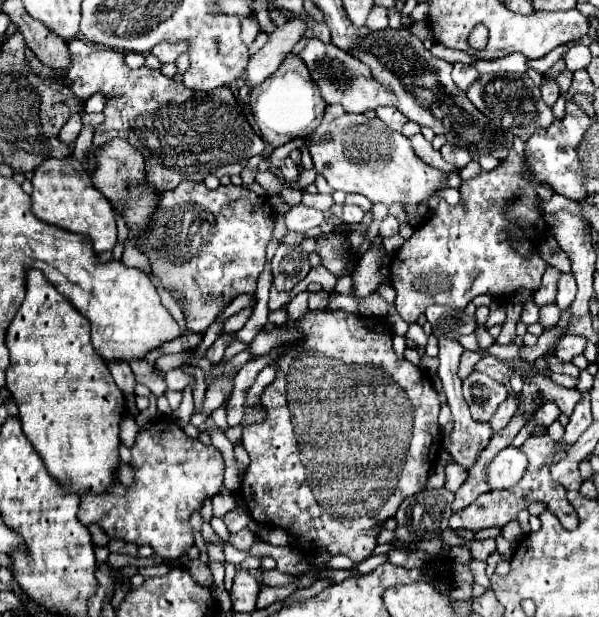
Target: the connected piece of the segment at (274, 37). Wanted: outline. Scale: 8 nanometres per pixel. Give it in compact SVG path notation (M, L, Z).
M289 18L281 28L275 28L269 34L267 44L255 54L251 56L249 64L247 64L247 82L251 86L261 84L267 76L271 76L281 60L285 60L285 56L293 50L293 46L305 36L307 24L303 18Z

